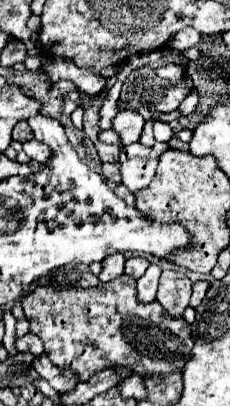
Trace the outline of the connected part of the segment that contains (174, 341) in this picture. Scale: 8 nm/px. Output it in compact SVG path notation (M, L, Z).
M126 274L108 284L98 284L88 290L54 290L52 286L38 286L22 298L22 304L32 334L36 334L44 342L44 354L56 366L72 368L80 376L80 380L88 380L92 374L104 370L106 366L126 366L140 376L170 374L174 370L182 370L184 362L190 358L184 356L184 346L192 346L190 324L186 324L184 318L170 318L158 302L140 304L136 300L136 280Z

